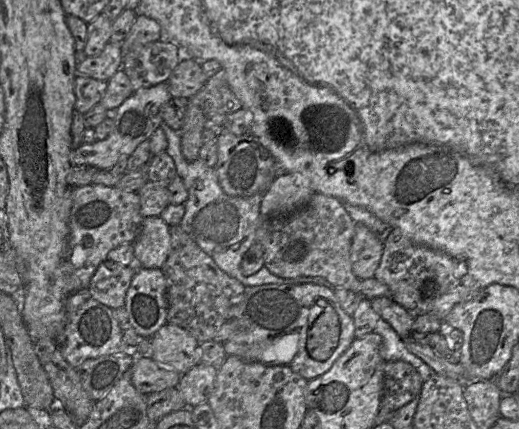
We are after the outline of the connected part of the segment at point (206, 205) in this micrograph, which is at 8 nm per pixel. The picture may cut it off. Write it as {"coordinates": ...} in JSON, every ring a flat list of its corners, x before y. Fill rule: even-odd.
{"coordinates":[[164,121,161,122,160,128,164,131,168,141,166,153,173,159,176,173,181,177,188,191,188,198,184,203,185,213,178,225,205,253,212,257,223,272,240,281,245,287,263,284,314,283,323,285,334,292,336,286,323,277,279,277,271,273,266,266,252,275,245,275,241,270,241,262,246,251,257,242,260,205,264,193,247,197,226,194,219,184,214,167,207,166,199,158,193,161,184,158,181,151,180,131,173,130]]}

